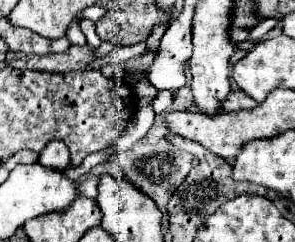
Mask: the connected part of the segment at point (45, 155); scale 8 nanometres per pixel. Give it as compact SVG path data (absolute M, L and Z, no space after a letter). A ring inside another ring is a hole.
M51 141L39 155L39 163L45 167L55 167L55 169L67 169L69 167L69 149L63 141Z

